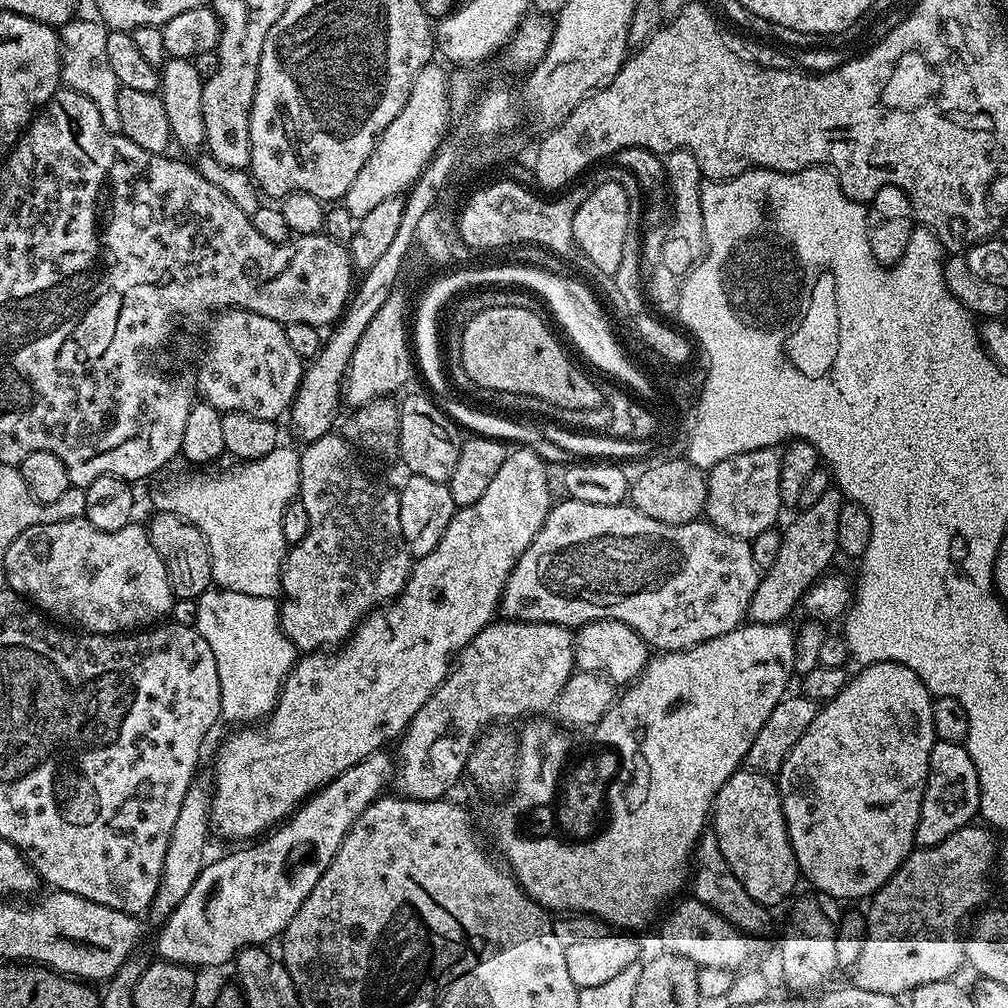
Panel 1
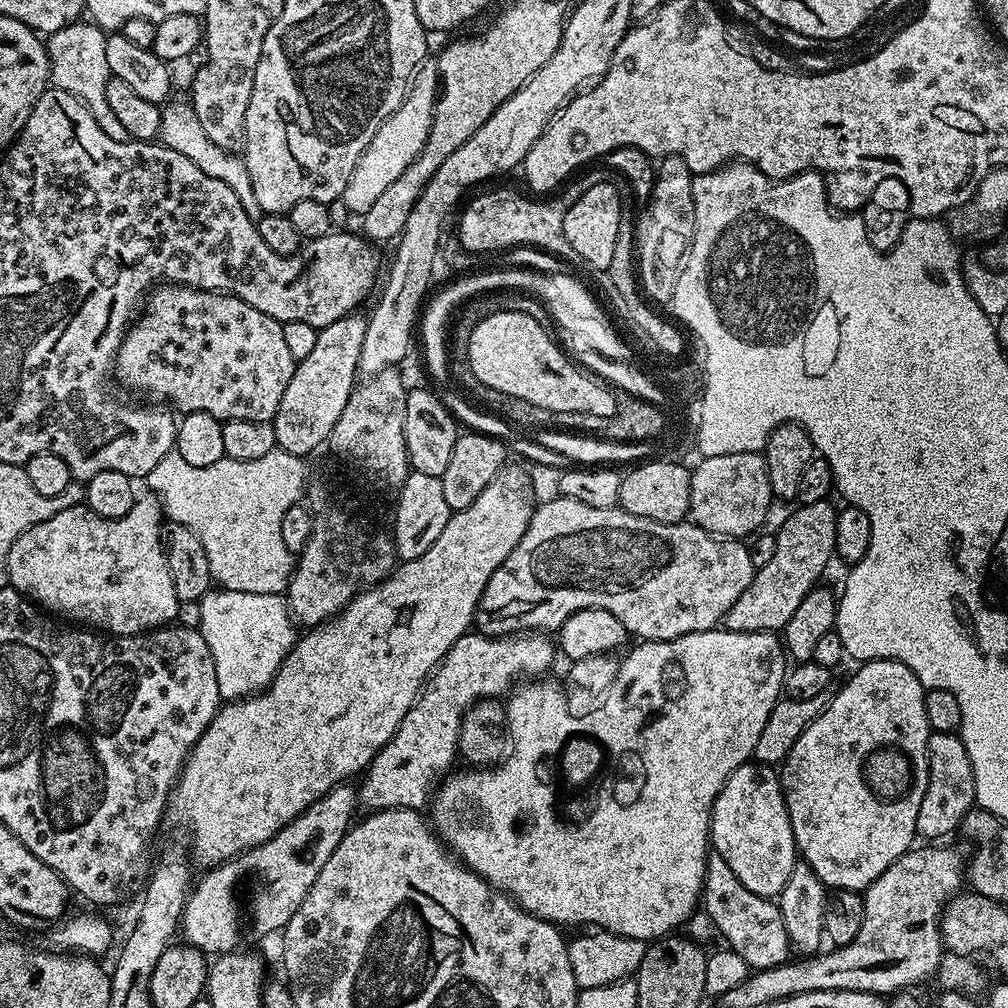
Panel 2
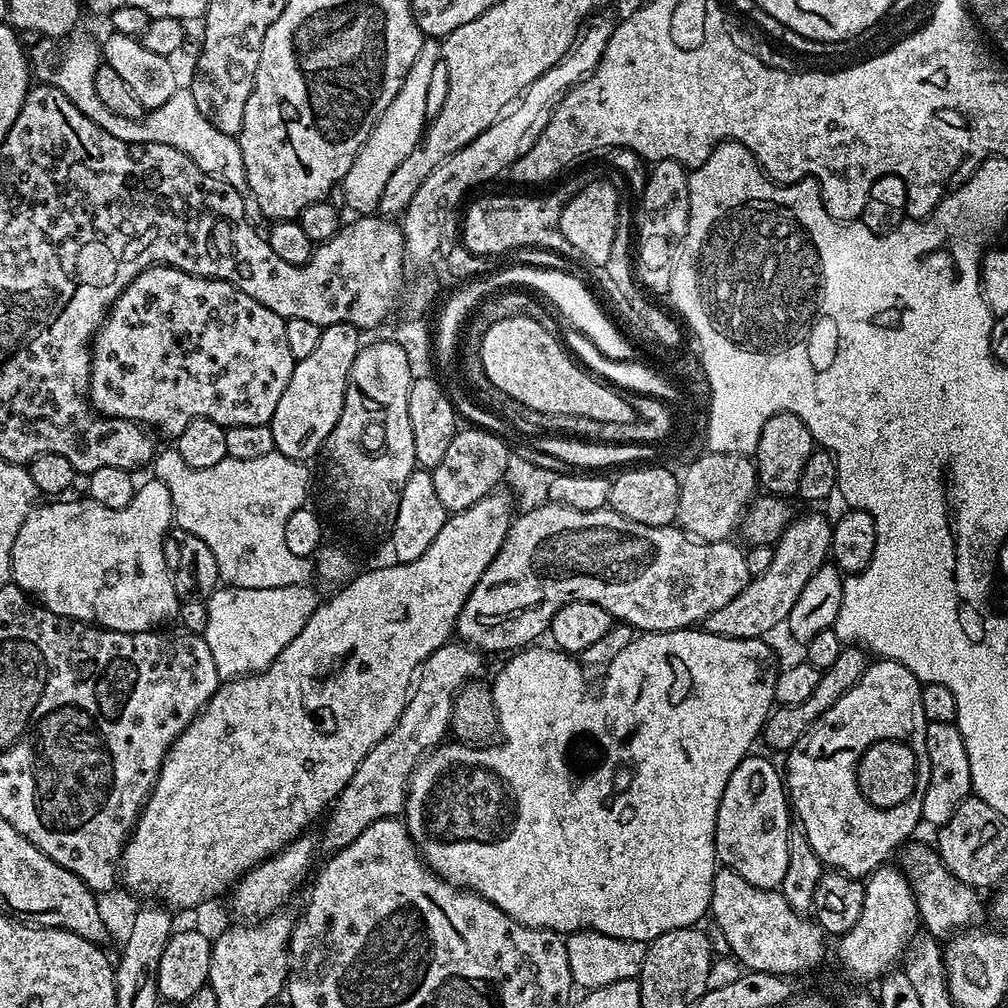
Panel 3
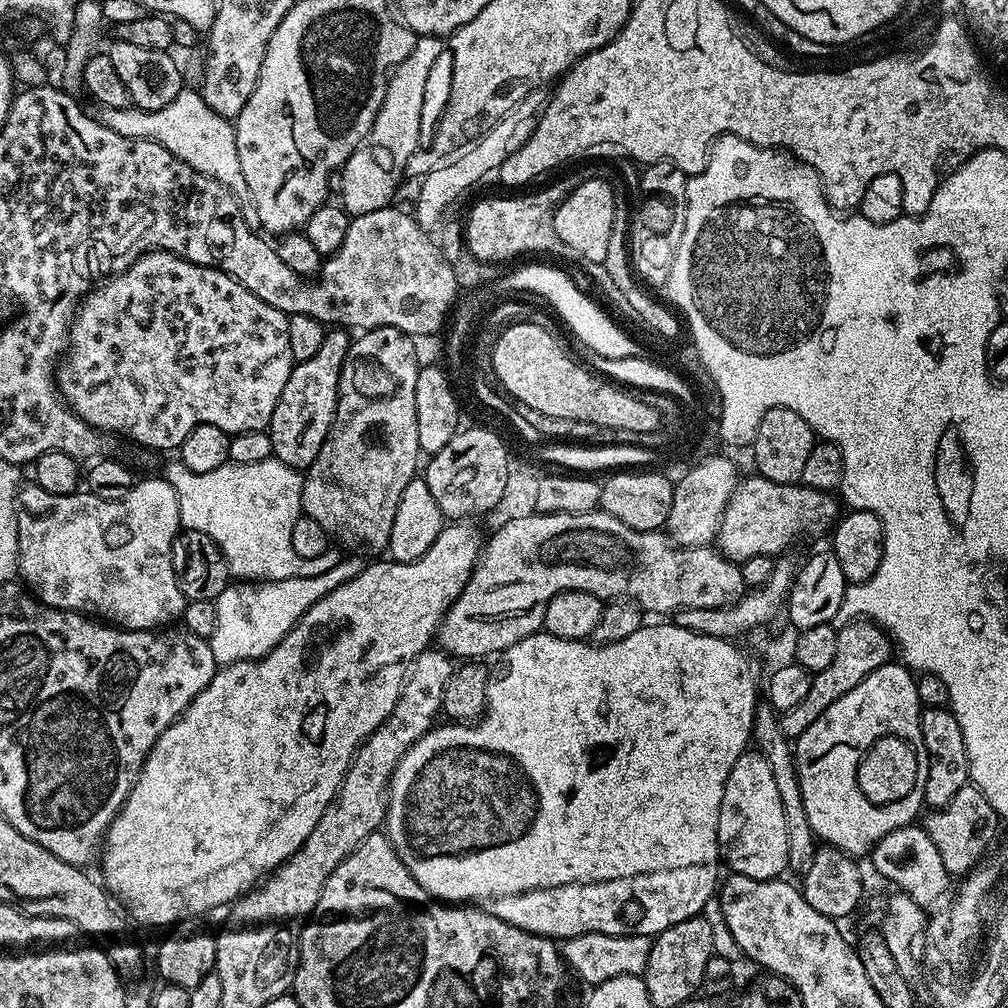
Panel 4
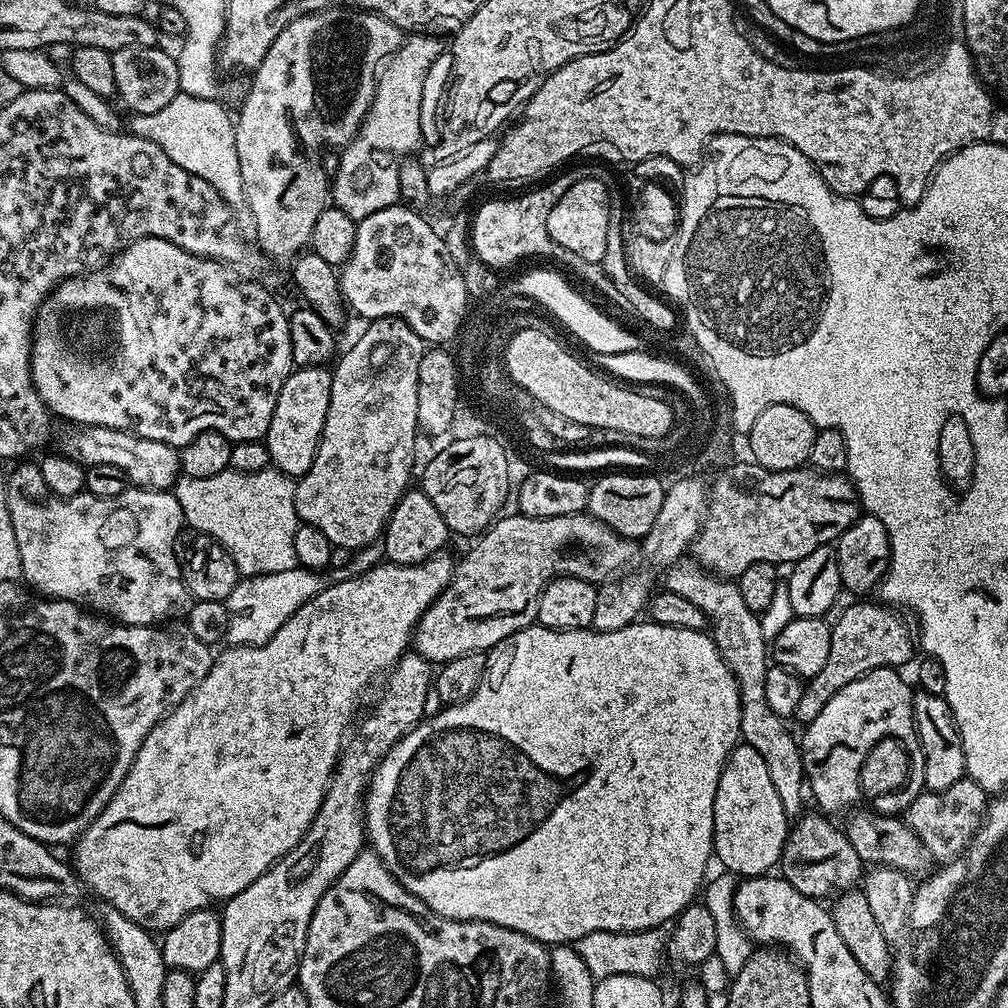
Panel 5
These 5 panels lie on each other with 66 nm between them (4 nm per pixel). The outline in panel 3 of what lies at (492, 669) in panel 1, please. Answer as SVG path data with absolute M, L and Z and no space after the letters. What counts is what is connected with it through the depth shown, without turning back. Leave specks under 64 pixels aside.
M449 642L438 646L438 650L434 650L434 654L430 654L430 658L420 665L414 687L398 722L390 734L386 734L386 738L382 738L382 742L378 742L378 746L374 746L374 750L362 758L358 770L354 770L354 778L350 778L327 813L329 816L324 824L322 844L328 847L329 853L341 852L350 846L350 842L354 842L354 838L358 838L366 826L379 820L391 820L403 813L412 772L432 749L445 743L452 723L456 693L468 681L481 675L483 659L485 657L477 649L460 642Z

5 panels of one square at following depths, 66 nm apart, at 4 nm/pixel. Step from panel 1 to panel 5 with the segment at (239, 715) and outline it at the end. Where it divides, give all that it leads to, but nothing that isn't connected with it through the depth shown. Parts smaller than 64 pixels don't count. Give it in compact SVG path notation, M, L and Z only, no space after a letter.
M299 567L290 570L278 570L278 574L245 576L234 586L226 601L229 612L227 643L265 644L285 622L287 622L302 603L300 592L296 589L296 579L302 575Z

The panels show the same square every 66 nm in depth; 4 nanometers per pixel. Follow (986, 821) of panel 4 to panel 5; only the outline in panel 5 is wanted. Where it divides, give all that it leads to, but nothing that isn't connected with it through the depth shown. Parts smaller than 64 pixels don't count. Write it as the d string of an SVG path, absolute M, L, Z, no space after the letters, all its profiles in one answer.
M967 778L954 782L950 790L941 792L921 792L918 798L907 801L906 819L908 825L922 838L922 842L928 850L928 855L933 861L947 862L955 856L960 856L968 843L974 838L988 811L990 803L989 793L984 791L978 782Z

